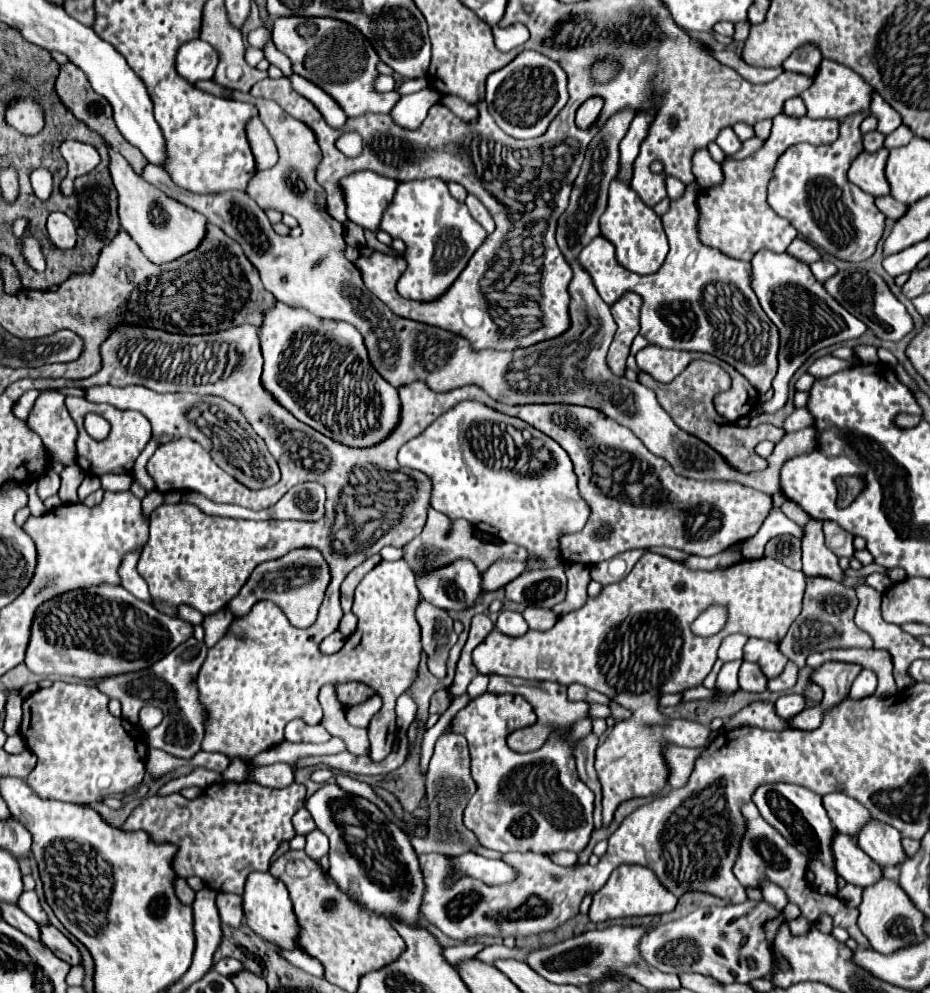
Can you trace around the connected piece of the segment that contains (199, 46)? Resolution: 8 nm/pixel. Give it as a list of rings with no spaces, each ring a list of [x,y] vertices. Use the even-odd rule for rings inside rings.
[[[193,39],[179,47],[175,57],[175,71],[179,71],[179,75],[189,83],[195,83],[201,79],[211,79],[218,62],[219,56],[215,55],[215,49],[209,43]]]

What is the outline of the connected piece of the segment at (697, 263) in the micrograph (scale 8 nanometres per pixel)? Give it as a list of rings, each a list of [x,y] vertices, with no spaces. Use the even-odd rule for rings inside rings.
[[[691,183],[687,195],[671,201],[671,209],[661,217],[671,249],[657,273],[637,275],[627,271],[615,259],[615,245],[605,237],[595,237],[577,255],[577,263],[591,275],[593,285],[605,303],[615,303],[625,291],[635,291],[643,297],[639,333],[651,345],[711,353],[735,367],[763,395],[771,389],[771,381],[777,375],[777,327],[761,309],[751,287],[751,263],[731,259],[715,247],[701,243],[695,193],[697,183]]]

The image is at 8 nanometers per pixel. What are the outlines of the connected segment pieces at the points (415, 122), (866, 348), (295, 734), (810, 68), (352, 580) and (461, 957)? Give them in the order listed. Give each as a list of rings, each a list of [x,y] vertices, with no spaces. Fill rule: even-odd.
[[[427,87],[423,91],[417,91],[417,93],[411,93],[411,95],[403,95],[397,105],[389,111],[393,123],[397,123],[399,127],[405,127],[405,129],[417,129],[423,119],[427,117],[427,111],[431,109],[431,105],[435,105],[437,101],[441,99],[441,95]]]
[[[859,345],[854,348],[862,363],[873,364],[878,362],[877,348],[869,345]]]
[[[293,719],[285,727],[285,739],[293,743],[327,743],[331,739],[323,725],[307,725],[303,719]]]
[[[807,45],[807,47],[799,47],[799,51],[793,51],[791,57],[783,63],[785,71],[793,71],[793,73],[801,73],[801,75],[809,75],[815,77],[819,65],[821,65],[821,55],[819,51],[815,51],[815,47]]]
[[[380,554],[372,555],[365,563],[361,563],[359,567],[355,567],[355,569],[345,577],[345,581],[343,581],[343,585],[341,585],[341,607],[343,607],[343,611],[351,611],[353,591],[355,591],[357,583],[363,579],[363,575],[365,575],[367,571],[371,571],[381,560]]]
[[[461,943],[461,945],[457,945],[457,947],[443,947],[441,955],[443,955],[443,959],[445,959],[447,963],[455,965],[455,963],[465,961],[465,959],[469,959],[469,957],[475,957],[475,953],[479,953],[481,949],[483,949],[481,943],[475,943],[475,945]]]

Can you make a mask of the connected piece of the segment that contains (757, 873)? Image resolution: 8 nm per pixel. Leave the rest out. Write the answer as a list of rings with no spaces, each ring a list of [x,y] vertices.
[[[753,803],[743,805],[743,815],[747,819],[747,835],[743,837],[739,859],[737,859],[737,863],[733,867],[733,873],[739,879],[739,883],[745,889],[751,889],[751,887],[753,889],[761,889],[763,881],[771,881],[771,883],[779,885],[785,891],[789,903],[795,903],[801,909],[801,915],[807,921],[815,923],[821,915],[829,915],[833,919],[835,927],[843,927],[851,935],[851,939],[855,939],[861,947],[869,949],[869,941],[861,935],[861,931],[857,927],[857,915],[859,915],[859,911],[847,907],[835,895],[821,895],[821,893],[817,893],[817,889],[805,879],[805,867],[807,867],[809,859],[803,853],[799,853],[795,847],[791,847],[791,843],[787,843],[783,839],[783,835],[779,831],[775,831],[759,815],[759,811],[757,811],[757,807]]]

